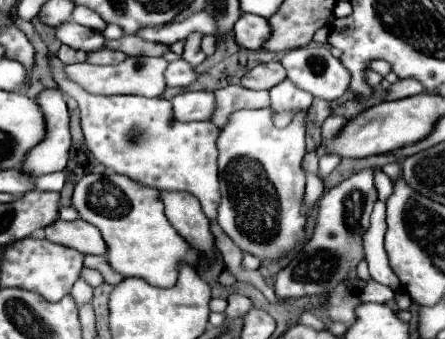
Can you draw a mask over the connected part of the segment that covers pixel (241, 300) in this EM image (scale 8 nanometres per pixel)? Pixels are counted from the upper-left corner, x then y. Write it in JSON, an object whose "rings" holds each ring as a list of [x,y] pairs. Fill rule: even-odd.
{"rings":[[[233,293],[227,301],[229,301],[229,305],[227,305],[227,309],[225,309],[225,315],[227,315],[229,319],[243,317],[243,315],[253,307],[251,301],[249,301],[245,295],[237,295],[237,293]]]}

